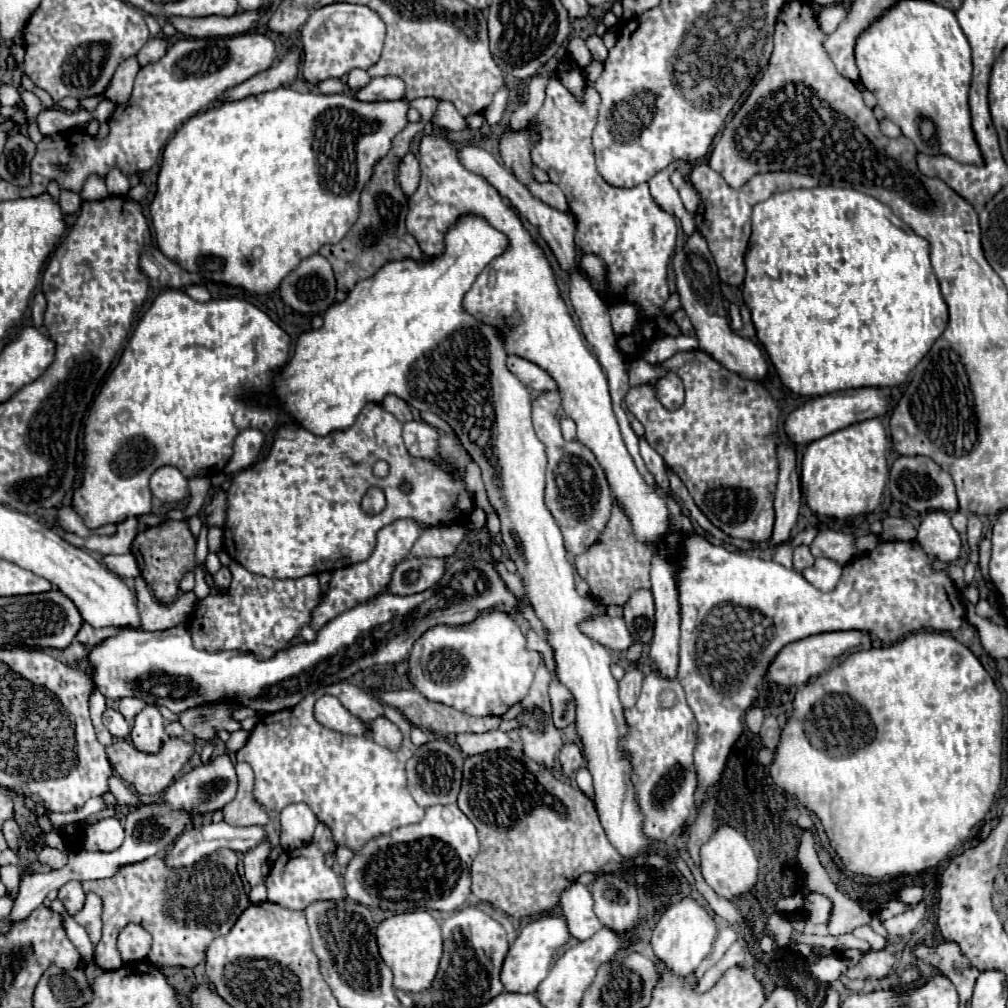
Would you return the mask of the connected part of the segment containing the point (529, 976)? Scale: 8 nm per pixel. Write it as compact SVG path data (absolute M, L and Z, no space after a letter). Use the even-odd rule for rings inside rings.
M545 915L545 917L539 917L535 921L529 921L521 929L521 933L517 935L513 947L509 949L509 953L505 957L505 965L501 971L501 981L505 985L505 991L535 993L539 983L549 973L555 951L559 947L567 945L571 939L573 939L573 935L569 933L569 925L567 925L567 919L563 915Z

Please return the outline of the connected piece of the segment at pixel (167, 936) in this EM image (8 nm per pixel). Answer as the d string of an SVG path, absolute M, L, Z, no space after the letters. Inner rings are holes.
M219 851L209 857L209 861L201 861L191 867L183 869L171 869L165 865L163 855L153 855L145 861L125 865L117 871L117 875L109 879L97 879L97 881L85 881L83 883L85 893L95 893L103 901L103 935L101 941L95 947L95 963L101 969L117 969L121 967L121 957L117 951L117 935L119 931L131 923L137 921L143 925L152 935L152 946L147 960L157 967L197 967L201 961L205 961L205 951L211 945L213 939L227 935L239 915L251 905L243 881L237 873L237 855L233 851Z

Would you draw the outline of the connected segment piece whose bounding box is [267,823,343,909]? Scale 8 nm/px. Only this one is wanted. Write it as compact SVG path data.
M317 825L313 841L301 849L285 851L271 867L271 873L267 877L269 887L269 901L279 903L289 909L305 909L309 903L317 899L337 899L343 897L343 887L339 881L339 875L325 865L325 853L329 849L335 849L335 843L331 839L331 833L325 825Z

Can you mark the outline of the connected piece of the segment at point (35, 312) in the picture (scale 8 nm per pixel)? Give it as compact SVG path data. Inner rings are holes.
M41 291L35 293L35 297L32 299L31 309L35 327L41 327L43 325L43 311L45 311L45 297L43 297Z

